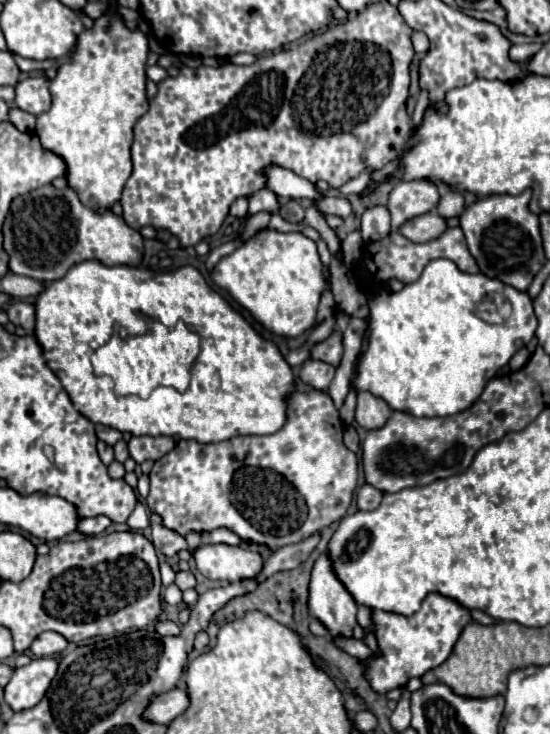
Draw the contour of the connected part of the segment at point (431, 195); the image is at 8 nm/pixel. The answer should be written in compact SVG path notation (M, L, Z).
M412 180L398 182L388 200L388 210L392 216L392 230L400 230L400 226L420 214L426 214L436 208L440 200L436 184L428 180Z

